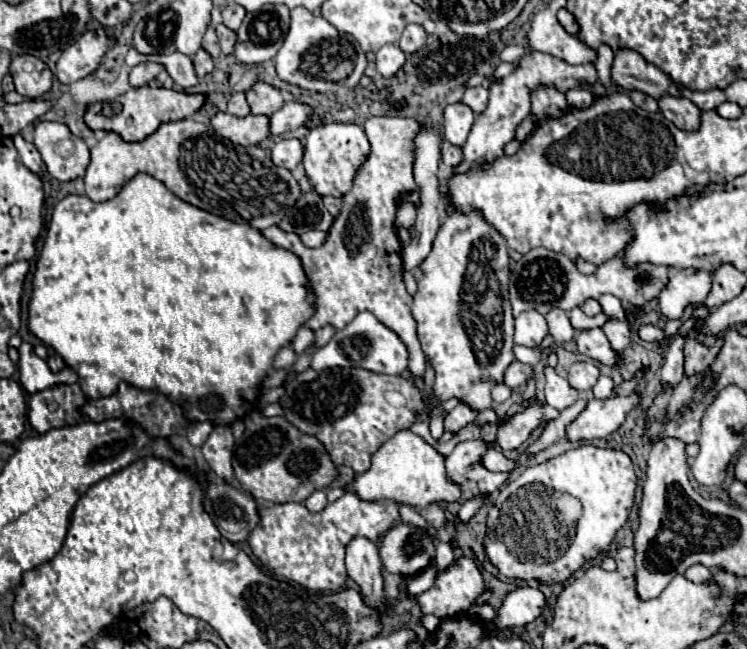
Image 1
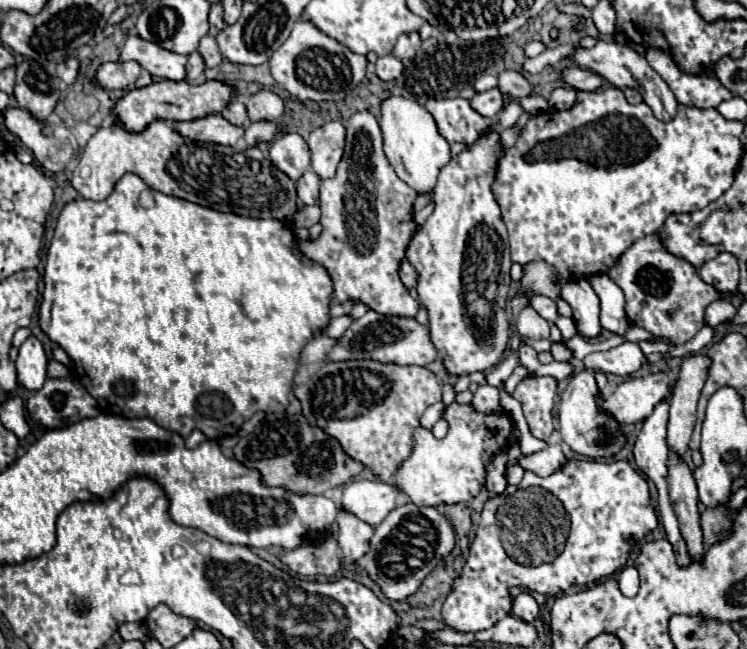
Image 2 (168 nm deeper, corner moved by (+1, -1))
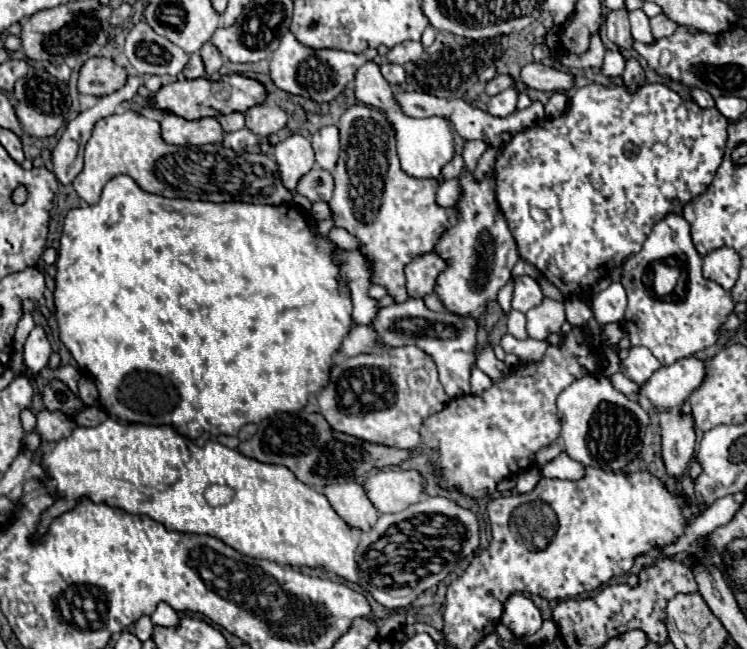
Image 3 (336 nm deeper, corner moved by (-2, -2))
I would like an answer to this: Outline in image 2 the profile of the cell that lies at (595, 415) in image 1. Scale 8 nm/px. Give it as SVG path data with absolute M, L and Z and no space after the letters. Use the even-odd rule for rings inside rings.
M666 373L636 375L620 383L618 389L602 401L600 411L612 415L620 425L644 421L654 407L670 395L672 379Z

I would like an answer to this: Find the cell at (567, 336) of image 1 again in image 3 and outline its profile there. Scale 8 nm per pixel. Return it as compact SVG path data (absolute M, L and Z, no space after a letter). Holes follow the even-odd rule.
M517 276L515 278L515 290L513 290L513 302L511 306L519 312L527 312L529 308L541 304L543 292L539 284L531 276Z

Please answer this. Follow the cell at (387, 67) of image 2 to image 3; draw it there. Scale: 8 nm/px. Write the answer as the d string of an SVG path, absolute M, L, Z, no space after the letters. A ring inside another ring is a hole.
M383 62L383 64L381 64L381 74L383 74L383 78L385 78L393 88L397 88L399 84L405 82L405 70L403 70L403 66Z

